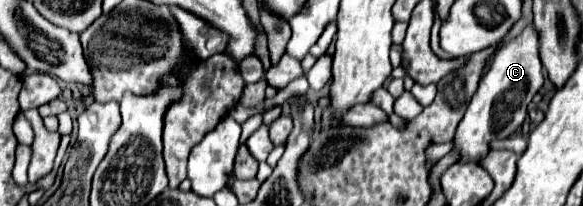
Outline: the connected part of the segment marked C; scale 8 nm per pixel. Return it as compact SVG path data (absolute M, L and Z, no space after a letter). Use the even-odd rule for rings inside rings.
M527 25L521 35L505 41L487 73L479 81L479 89L473 95L463 121L457 127L455 133L455 149L461 151L463 161L481 161L489 153L489 141L493 139L505 139L511 133L515 133L521 123L525 121L527 107L533 99L533 95L543 85L543 65L539 61L539 35L533 25Z

